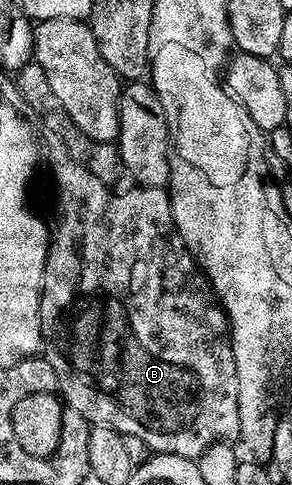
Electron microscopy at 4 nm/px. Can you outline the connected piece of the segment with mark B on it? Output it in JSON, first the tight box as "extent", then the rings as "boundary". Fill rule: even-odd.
{"extent":[38,129,240,460],"boundary":[[[41,129],[38,134],[38,142],[42,147],[43,161],[44,158],[48,161],[48,170],[52,173],[53,184],[56,185],[56,215],[50,218],[50,241],[48,244],[48,255],[46,256],[46,268],[44,269],[44,283],[40,289],[40,337],[42,339],[43,357],[47,358],[56,373],[59,397],[61,399],[64,397],[63,401],[66,405],[74,408],[74,412],[81,414],[92,426],[109,426],[117,430],[119,434],[139,436],[140,439],[146,440],[149,451],[158,454],[177,454],[183,458],[196,460],[206,452],[206,448],[212,446],[213,442],[228,442],[235,439],[240,432],[240,425],[238,424],[238,372],[236,371],[236,361],[232,351],[232,336],[228,325],[228,316],[224,313],[224,308],[220,305],[216,293],[212,291],[212,285],[208,282],[208,277],[197,266],[196,261],[192,258],[192,253],[186,248],[186,244],[182,244],[182,236],[178,236],[176,225],[174,224],[174,216],[172,215],[172,201],[168,198],[167,189],[163,186],[142,186],[136,184],[131,187],[133,190],[124,190],[120,195],[116,195],[112,191],[115,189],[109,183],[98,180],[98,176],[94,176],[94,172],[90,172],[90,168],[86,168],[73,160],[66,148],[66,144],[62,144],[62,140],[57,134]]]}

